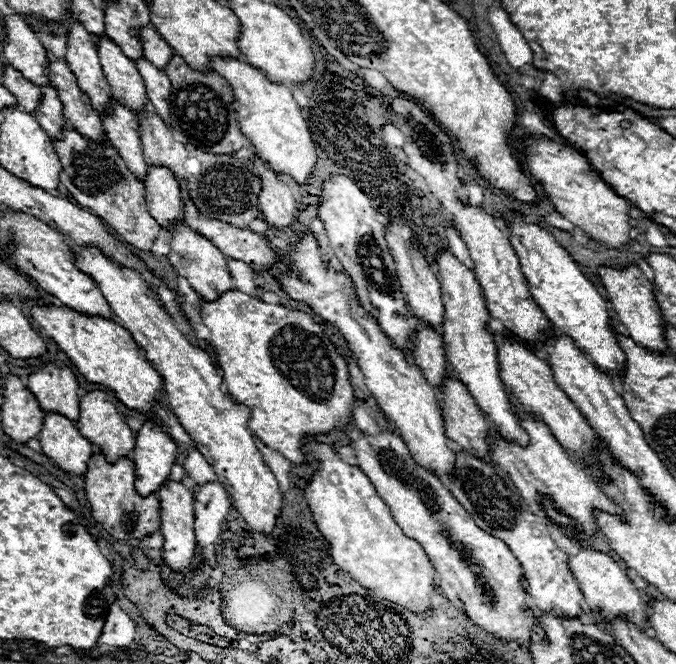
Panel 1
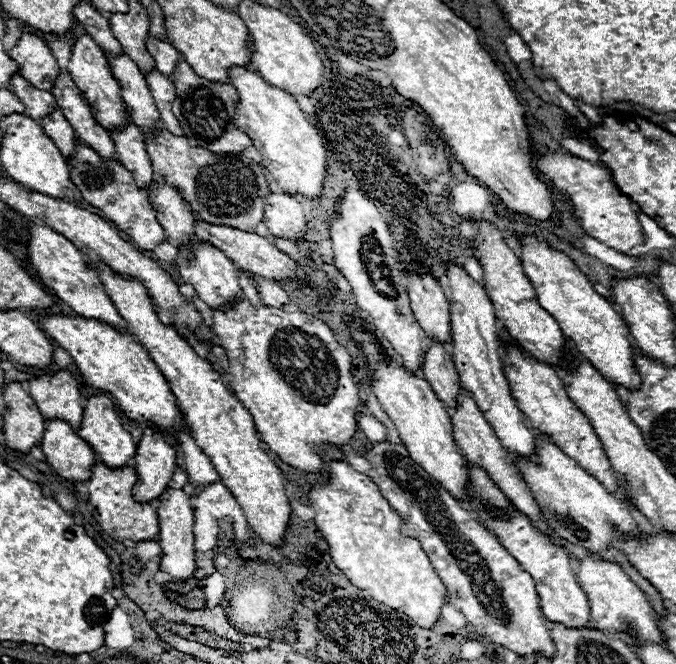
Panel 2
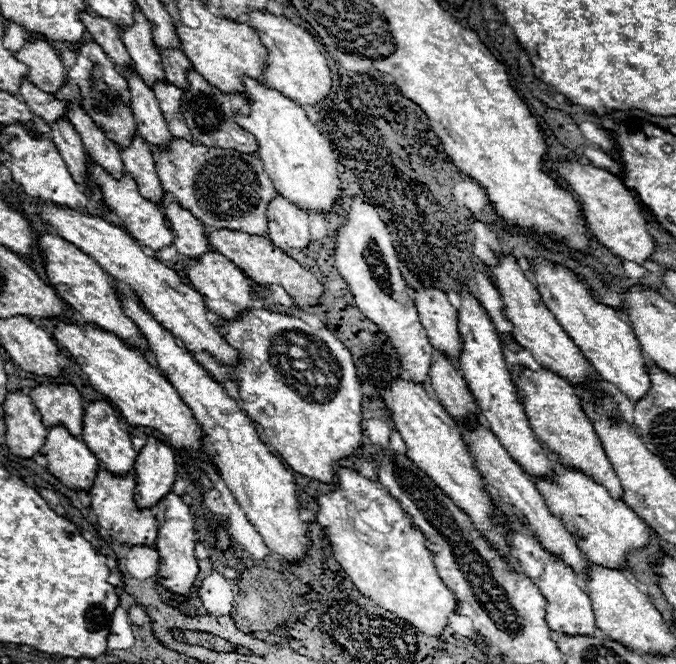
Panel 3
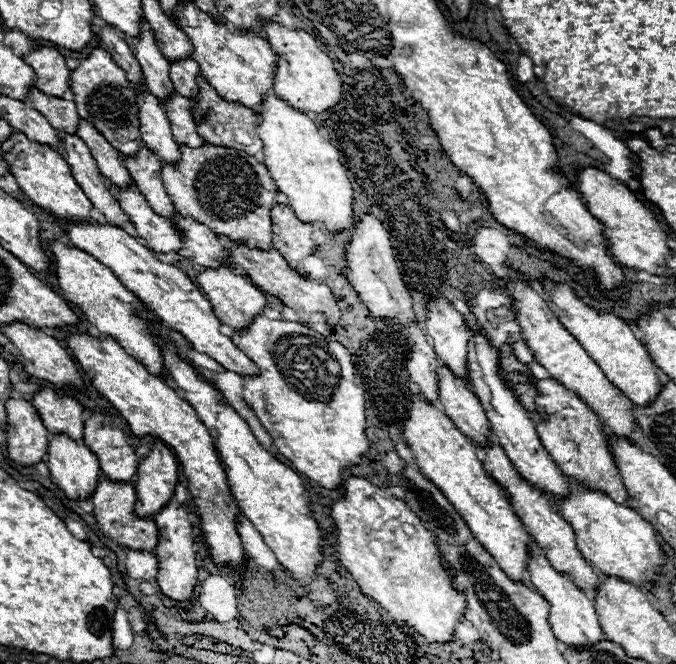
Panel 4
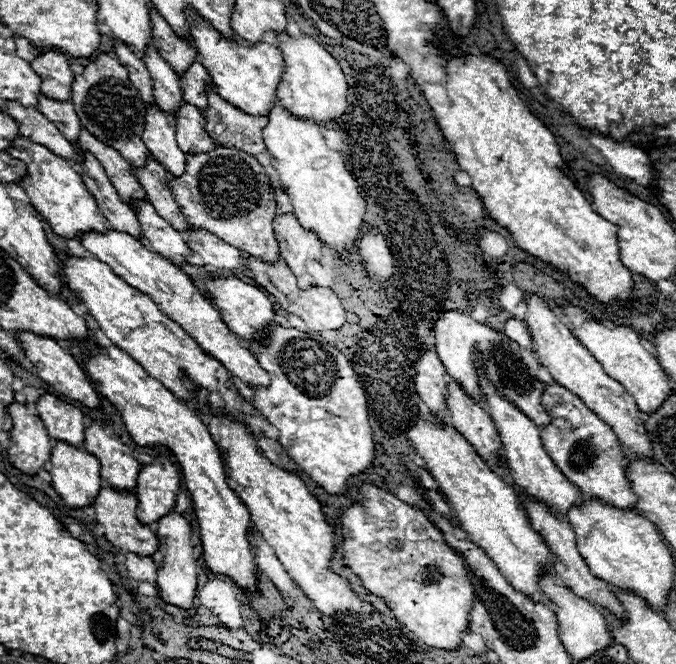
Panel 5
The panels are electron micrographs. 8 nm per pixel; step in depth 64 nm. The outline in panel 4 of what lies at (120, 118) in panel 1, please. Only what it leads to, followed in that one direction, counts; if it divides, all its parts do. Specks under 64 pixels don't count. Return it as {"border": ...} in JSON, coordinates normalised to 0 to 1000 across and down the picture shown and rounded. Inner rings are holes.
{"border":[[[207,220],[198,235],[186,235],[186,253],[219,307],[225,307],[225,313],[231,313],[240,325],[251,328],[257,307],[237,274],[237,238],[216,220]]]}

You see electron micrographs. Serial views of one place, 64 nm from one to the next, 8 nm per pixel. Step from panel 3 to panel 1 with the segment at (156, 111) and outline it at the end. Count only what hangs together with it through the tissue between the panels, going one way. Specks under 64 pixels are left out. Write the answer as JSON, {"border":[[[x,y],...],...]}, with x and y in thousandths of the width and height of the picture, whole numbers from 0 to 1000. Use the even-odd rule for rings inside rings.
{"border":[[[142,54],[136,60],[145,78],[154,114],[166,130],[169,148],[178,157],[195,163],[198,169],[210,166],[219,148],[201,96],[189,84],[183,84],[183,78],[160,54],[148,54],[148,57]]]}

